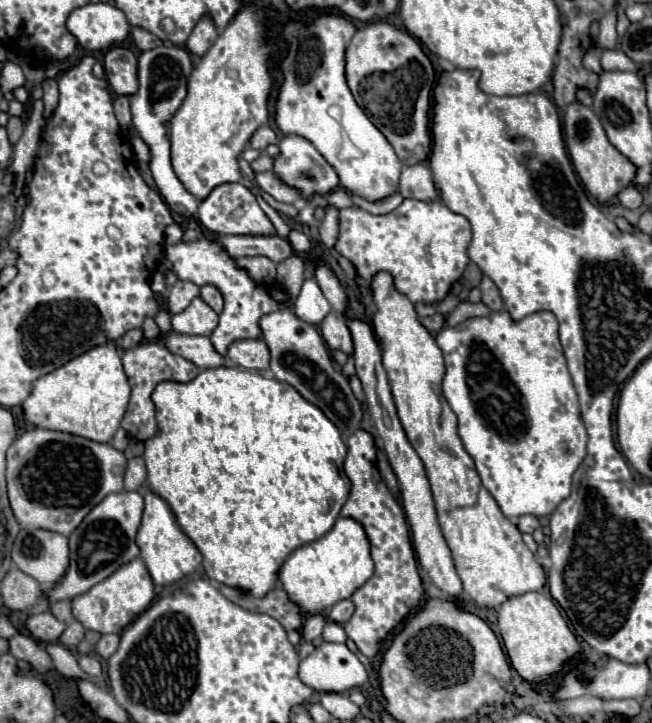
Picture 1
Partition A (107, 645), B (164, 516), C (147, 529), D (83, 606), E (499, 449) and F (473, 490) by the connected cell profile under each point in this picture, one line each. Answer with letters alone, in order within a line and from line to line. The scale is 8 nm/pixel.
A
B C
D
E
F

